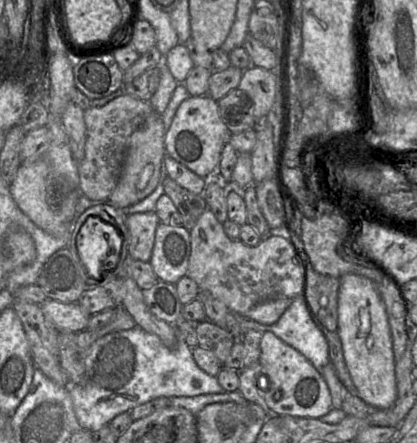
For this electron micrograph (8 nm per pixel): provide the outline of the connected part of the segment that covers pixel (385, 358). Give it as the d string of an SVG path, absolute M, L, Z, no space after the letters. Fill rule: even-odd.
M358 274L341 276L337 314L336 332L341 339L344 360L358 396L373 407L391 408L397 400L396 362L386 309L372 280Z

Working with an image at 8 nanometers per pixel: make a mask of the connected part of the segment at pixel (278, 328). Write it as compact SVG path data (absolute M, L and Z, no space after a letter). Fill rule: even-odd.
M299 295L292 299L290 305L279 318L279 320L271 325L258 323L246 316L240 316L239 331L244 333L248 330L257 330L260 332L271 331L288 345L299 351L307 358L312 365L321 373L323 368L330 363L328 342L324 334L315 325L311 310Z

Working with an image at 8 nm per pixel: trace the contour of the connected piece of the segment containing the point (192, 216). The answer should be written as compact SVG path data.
M167 176L164 192L172 199L182 216L182 226L189 231L195 226L199 216L208 208L203 194L194 194Z

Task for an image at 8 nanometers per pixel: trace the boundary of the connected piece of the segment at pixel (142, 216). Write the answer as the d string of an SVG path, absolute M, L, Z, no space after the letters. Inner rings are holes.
M155 211L128 214L127 228L130 235L129 255L136 260L149 261L160 219Z

